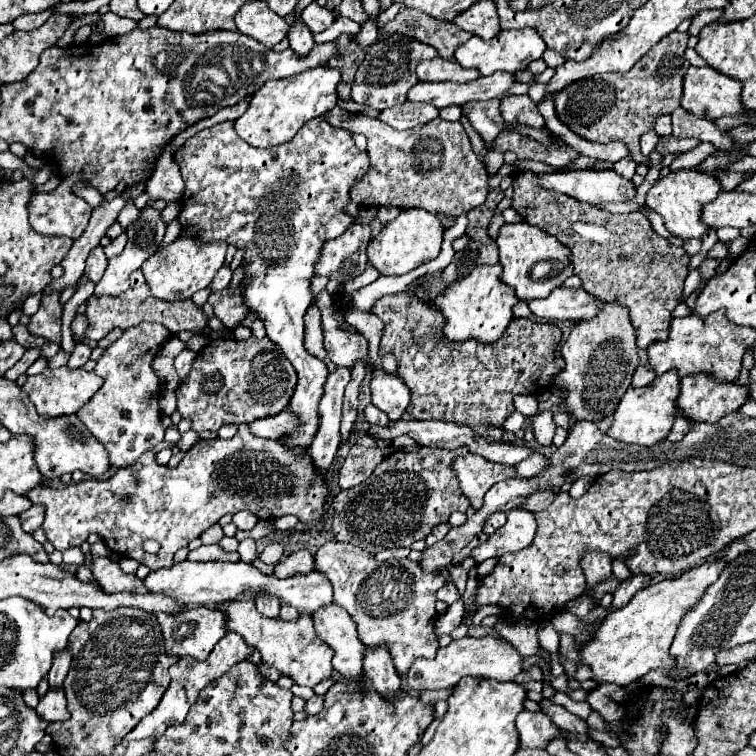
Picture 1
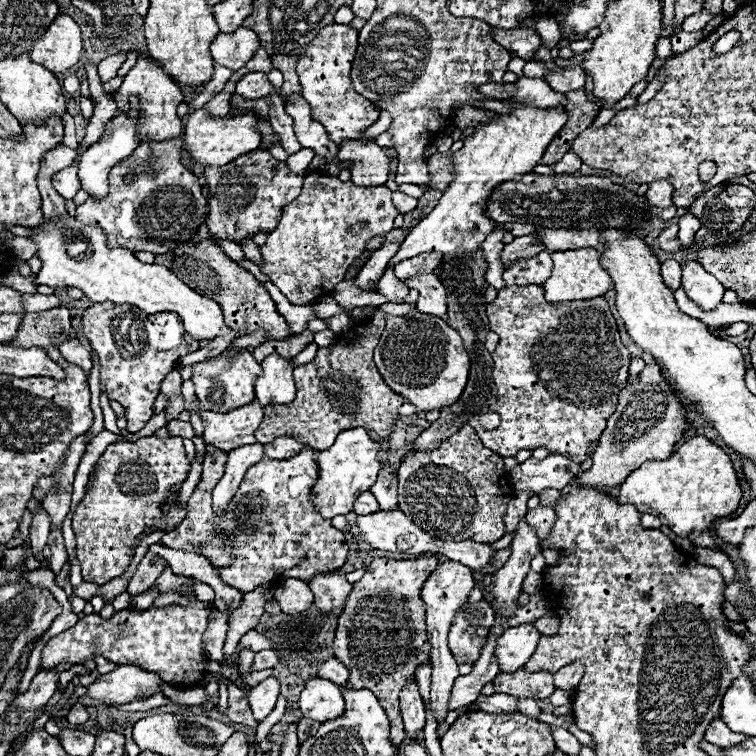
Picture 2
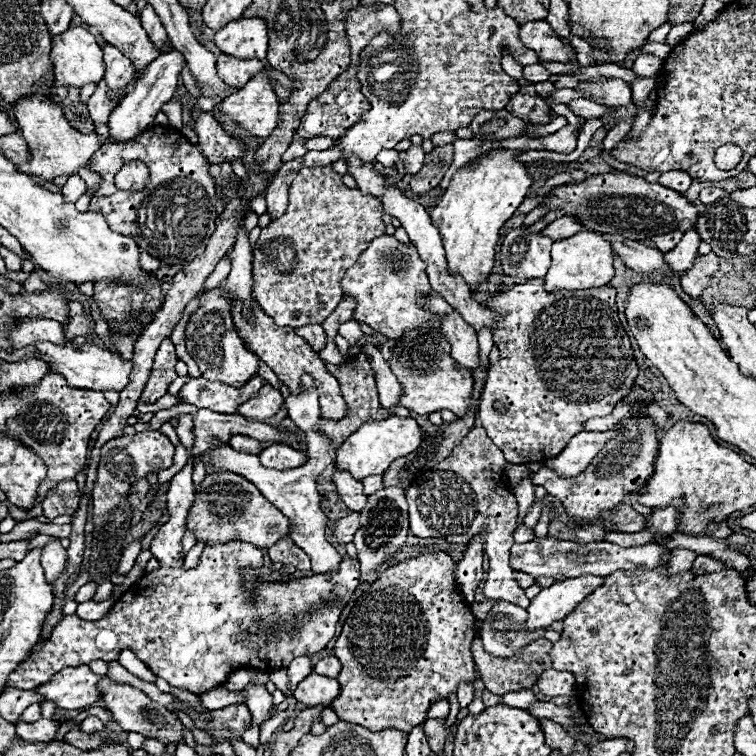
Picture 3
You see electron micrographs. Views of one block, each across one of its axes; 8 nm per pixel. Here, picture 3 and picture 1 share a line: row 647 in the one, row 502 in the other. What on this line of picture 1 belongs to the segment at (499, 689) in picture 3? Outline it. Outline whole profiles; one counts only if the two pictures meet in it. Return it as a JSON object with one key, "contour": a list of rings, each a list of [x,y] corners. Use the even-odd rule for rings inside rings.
{"contour":[[[468,454],[464,458],[456,458],[452,462],[452,470],[460,480],[462,492],[472,502],[472,508],[474,508],[474,504],[482,504],[484,494],[498,480],[516,476],[514,474],[514,466],[488,462],[482,456],[476,456],[476,454]],[[542,490],[542,492],[534,492],[534,496],[530,496],[530,500],[526,500],[526,504],[522,504],[522,508],[530,510],[530,512],[540,512],[546,506],[552,504],[554,500],[554,490]]]}

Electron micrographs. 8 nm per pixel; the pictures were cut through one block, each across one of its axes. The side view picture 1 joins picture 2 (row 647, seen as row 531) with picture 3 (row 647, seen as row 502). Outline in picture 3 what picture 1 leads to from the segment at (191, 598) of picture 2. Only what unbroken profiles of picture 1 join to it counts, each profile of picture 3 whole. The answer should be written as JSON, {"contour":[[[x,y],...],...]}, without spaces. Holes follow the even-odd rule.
{"contour":[[[192,456],[180,474],[176,474],[168,488],[168,512],[170,520],[160,526],[156,536],[150,542],[152,556],[160,562],[160,568],[144,574],[134,586],[130,586],[110,608],[110,612],[94,622],[86,622],[76,614],[64,616],[54,628],[52,636],[44,644],[36,644],[32,652],[18,664],[18,668],[10,674],[8,686],[20,690],[34,690],[46,682],[54,672],[60,672],[66,666],[88,664],[90,660],[118,660],[122,650],[132,650],[158,678],[164,678],[170,686],[184,688],[188,692],[208,692],[218,688],[232,674],[232,664],[240,668],[256,668],[264,672],[274,672],[286,668],[294,656],[310,656],[326,648],[326,644],[334,638],[334,628],[338,616],[346,602],[352,598],[356,586],[360,584],[360,562],[344,556],[340,570],[330,574],[316,574],[300,580],[282,580],[282,582],[262,582],[256,580],[256,598],[250,600],[250,594],[242,586],[240,568],[250,564],[260,574],[262,552],[254,548],[254,544],[214,544],[205,546],[198,564],[190,570],[184,570],[184,554],[180,546],[180,538],[184,534],[184,520],[192,506]]]}

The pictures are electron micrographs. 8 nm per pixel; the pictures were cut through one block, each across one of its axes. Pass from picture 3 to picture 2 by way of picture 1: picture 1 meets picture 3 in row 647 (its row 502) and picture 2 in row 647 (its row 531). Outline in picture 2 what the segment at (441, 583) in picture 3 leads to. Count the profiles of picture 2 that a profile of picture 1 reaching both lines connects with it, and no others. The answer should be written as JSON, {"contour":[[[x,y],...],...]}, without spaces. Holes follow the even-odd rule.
{"contour":[[[374,558],[366,574],[354,584],[344,612],[338,618],[334,638],[334,656],[348,668],[350,676],[342,688],[372,690],[390,720],[392,744],[400,746],[406,738],[400,716],[400,690],[414,680],[416,668],[430,664],[430,644],[426,638],[426,606],[420,600],[420,590],[428,576],[438,568],[438,558],[390,560]],[[392,596],[396,600],[382,600]]]}

